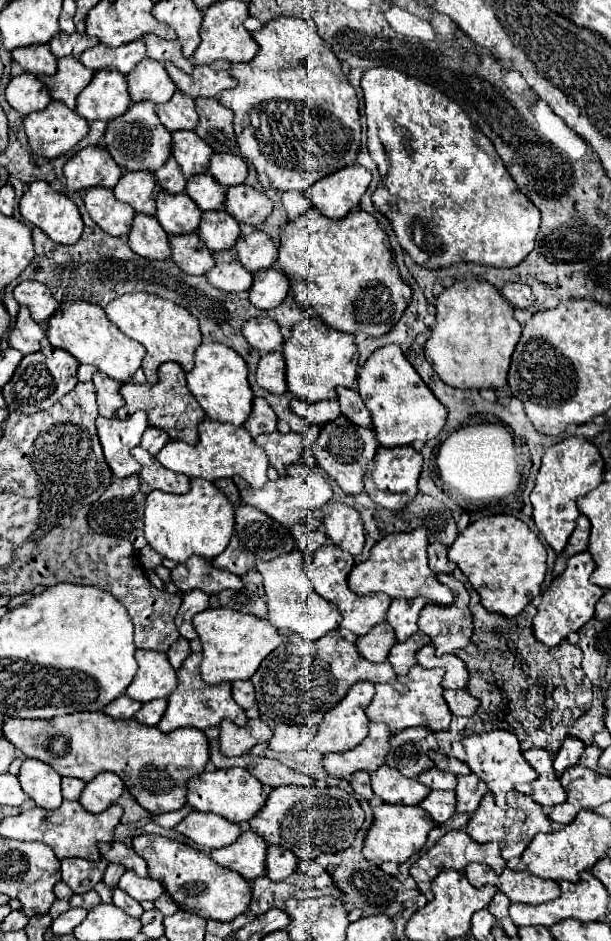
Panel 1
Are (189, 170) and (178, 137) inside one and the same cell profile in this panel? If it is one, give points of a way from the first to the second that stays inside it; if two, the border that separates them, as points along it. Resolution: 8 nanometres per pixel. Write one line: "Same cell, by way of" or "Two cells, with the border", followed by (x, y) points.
Same cell, by way of (190, 158), (190, 137)

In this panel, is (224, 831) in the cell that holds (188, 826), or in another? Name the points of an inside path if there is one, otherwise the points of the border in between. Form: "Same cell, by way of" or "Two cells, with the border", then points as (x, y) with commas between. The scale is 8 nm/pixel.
Same cell, by way of (207, 840)

